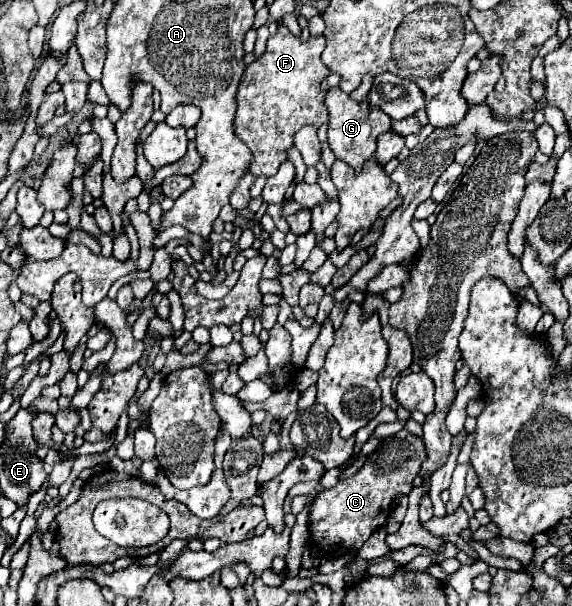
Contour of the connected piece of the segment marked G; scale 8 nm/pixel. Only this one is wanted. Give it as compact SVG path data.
M333 87L327 91L325 99L329 107L329 133L327 133L327 143L333 149L333 153L349 163L355 171L363 167L363 163L375 153L377 149L377 137L381 133L387 133L391 129L391 119L387 113L381 109L371 109L369 101L353 101L347 93L343 93L339 87Z

